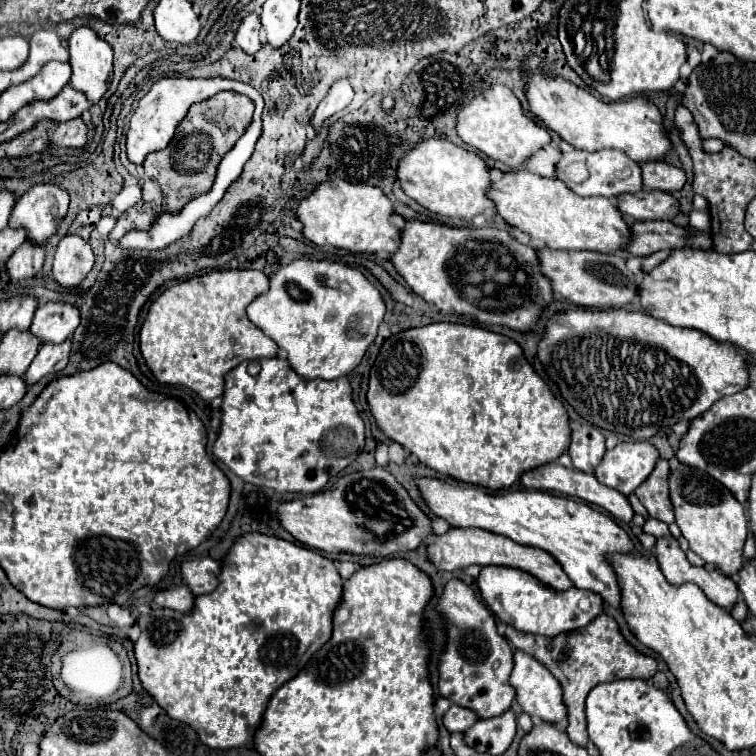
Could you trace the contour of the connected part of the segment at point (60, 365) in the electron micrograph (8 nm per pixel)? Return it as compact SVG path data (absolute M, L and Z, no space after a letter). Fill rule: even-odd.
M71 340L63 342L63 344L51 344L51 342L41 344L39 354L35 356L29 370L25 372L25 384L33 386L43 376L61 372L69 362L69 350L71 350Z

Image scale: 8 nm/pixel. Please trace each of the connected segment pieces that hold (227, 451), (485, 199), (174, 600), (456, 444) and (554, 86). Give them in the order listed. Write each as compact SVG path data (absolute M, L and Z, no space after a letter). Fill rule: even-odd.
M283 358L259 360L259 372L251 374L249 362L241 362L227 374L227 388L223 394L221 432L213 446L213 454L237 476L255 486L265 486L275 492L315 494L331 476L337 476L365 448L365 422L353 402L353 390L347 378L337 380L305 380L293 372Z
M431 138L429 142L421 142L421 146L415 146L405 158L401 158L397 178L405 194L415 198L427 210L449 218L471 220L487 210L497 212L493 200L485 194L493 184L489 172L491 168L479 154L455 146L447 140Z
M179 586L179 588L169 588L169 590L163 590L155 596L155 602L159 606L165 606L165 608L173 608L173 610L179 610L179 612L189 612L193 608L193 602L195 602L195 596L191 594L191 590L187 586Z
M441 322L441 324L429 324L429 326L421 326L421 328L411 328L405 332L399 332L391 338L385 340L385 344L379 350L379 356L371 368L371 378L369 378L369 392L367 392L367 402L371 406L371 412L377 420L377 426L381 428L381 432L399 442L405 450L409 450L421 464L433 468L439 474L445 474L449 478L455 478L459 482L467 482L467 484L479 484L491 492L497 490L507 490L511 488L515 482L519 482L521 474L555 462L563 452L567 452L569 442L571 442L571 426L569 426L569 414L563 406L561 400L557 400L557 396L551 392L549 384L535 372L535 368L529 364L529 360L525 358L521 346L517 342L513 342L511 338L503 336L503 334L495 334L489 330L483 330L479 326L465 326L465 324L449 324L449 322Z
M529 56L527 60L527 98L529 110L541 118L541 122L557 132L565 142L579 150L599 152L605 148L625 150L625 154L635 162L657 162L673 148L671 134L665 128L663 114L643 96L633 100L619 102L603 102L587 90L577 88L575 84L553 78L541 72L539 56Z

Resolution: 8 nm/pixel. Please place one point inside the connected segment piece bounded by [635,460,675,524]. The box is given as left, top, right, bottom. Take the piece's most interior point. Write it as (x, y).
(654, 494)

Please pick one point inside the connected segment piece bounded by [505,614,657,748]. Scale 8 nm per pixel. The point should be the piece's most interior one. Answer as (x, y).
(580, 660)

